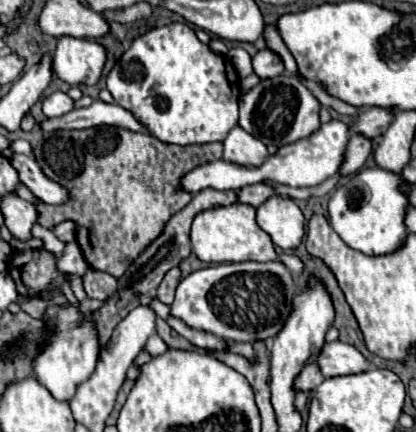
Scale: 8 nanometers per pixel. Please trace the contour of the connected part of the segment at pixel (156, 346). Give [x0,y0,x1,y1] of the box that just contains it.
[146,334,170,356]

